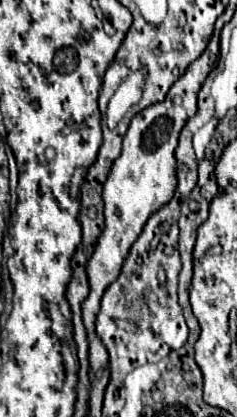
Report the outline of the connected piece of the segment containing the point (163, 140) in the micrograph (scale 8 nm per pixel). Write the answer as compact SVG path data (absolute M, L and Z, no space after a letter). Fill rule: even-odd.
M219 31L213 33L207 49L203 55L193 61L187 71L175 81L169 89L167 97L143 111L139 111L123 137L123 151L111 169L111 177L105 181L103 187L103 203L105 203L105 229L99 235L97 247L93 257L87 263L89 287L109 287L121 271L121 265L139 237L145 221L157 209L161 209L177 189L177 161L175 161L175 147L177 137L189 119L191 113L197 111L197 93L217 65L219 59ZM211 55L211 65L209 65Z

